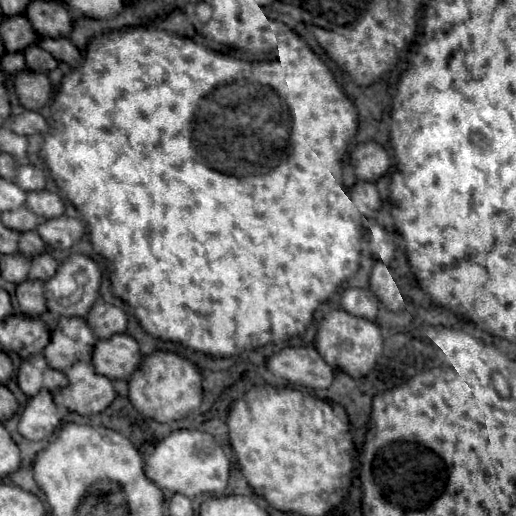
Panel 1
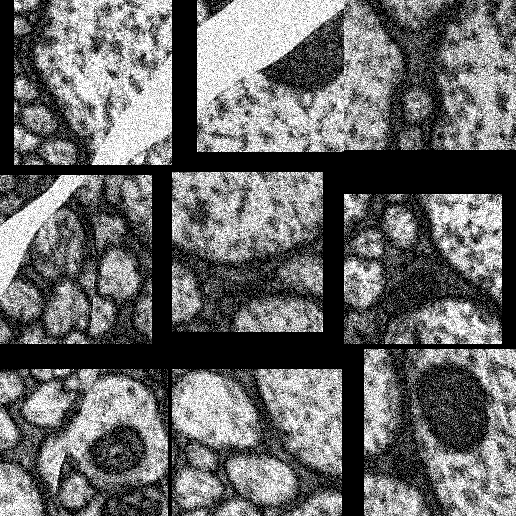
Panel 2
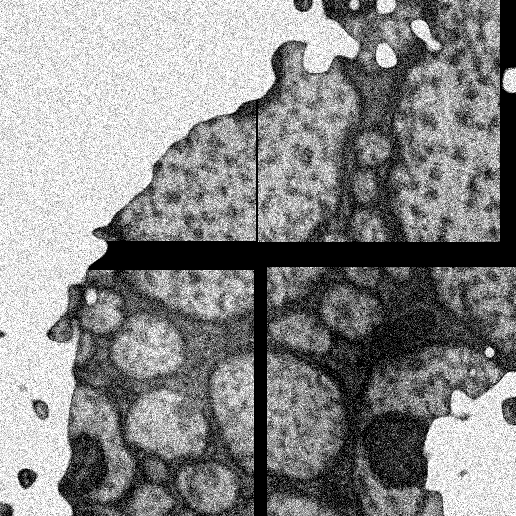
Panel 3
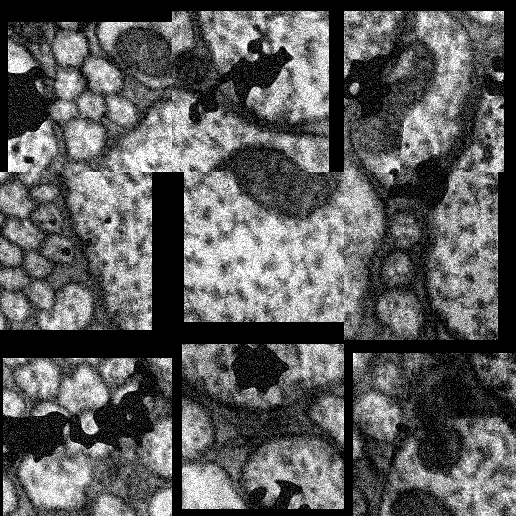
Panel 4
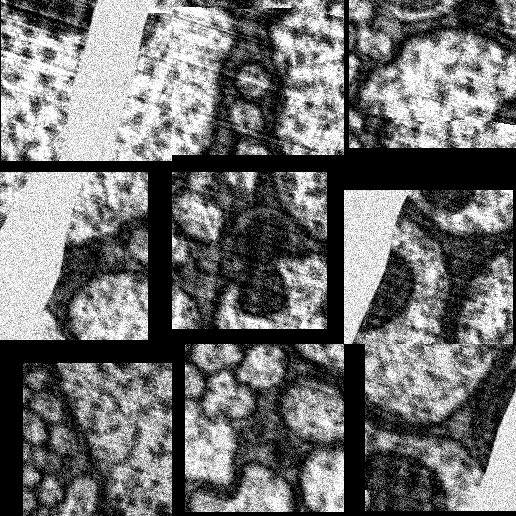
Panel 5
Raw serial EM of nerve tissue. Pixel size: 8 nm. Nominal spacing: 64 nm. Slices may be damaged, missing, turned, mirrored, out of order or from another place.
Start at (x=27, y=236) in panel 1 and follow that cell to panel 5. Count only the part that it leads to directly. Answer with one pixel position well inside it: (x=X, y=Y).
(x=49, y=463)

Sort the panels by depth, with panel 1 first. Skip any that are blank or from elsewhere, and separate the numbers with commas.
1, 3, 2, 4, 5

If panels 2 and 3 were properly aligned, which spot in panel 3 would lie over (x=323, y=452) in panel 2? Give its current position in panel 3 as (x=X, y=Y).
(x=277, y=457)

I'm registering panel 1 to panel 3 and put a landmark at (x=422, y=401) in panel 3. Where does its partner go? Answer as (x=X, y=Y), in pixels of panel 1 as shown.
(x=428, y=431)

